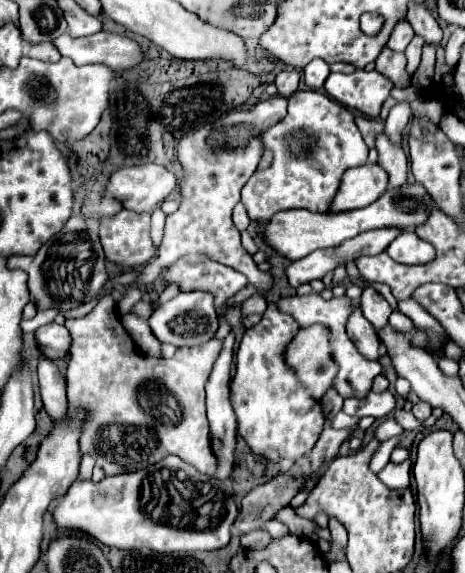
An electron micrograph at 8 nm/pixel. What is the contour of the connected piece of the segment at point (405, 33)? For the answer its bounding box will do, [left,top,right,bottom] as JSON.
[388,18,414,52]

